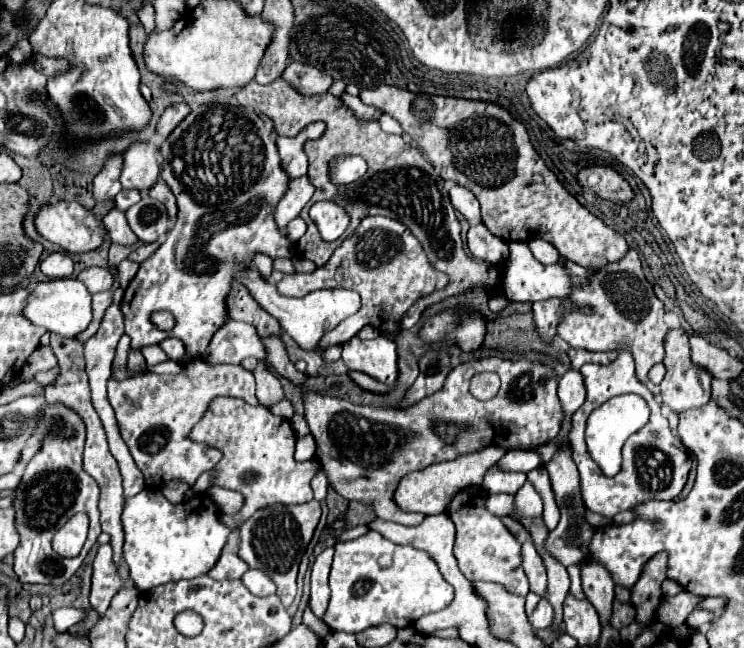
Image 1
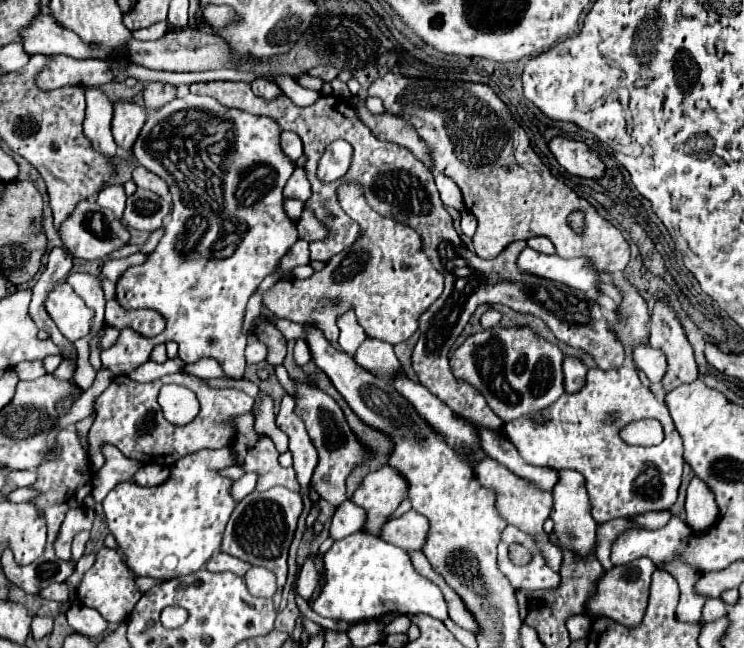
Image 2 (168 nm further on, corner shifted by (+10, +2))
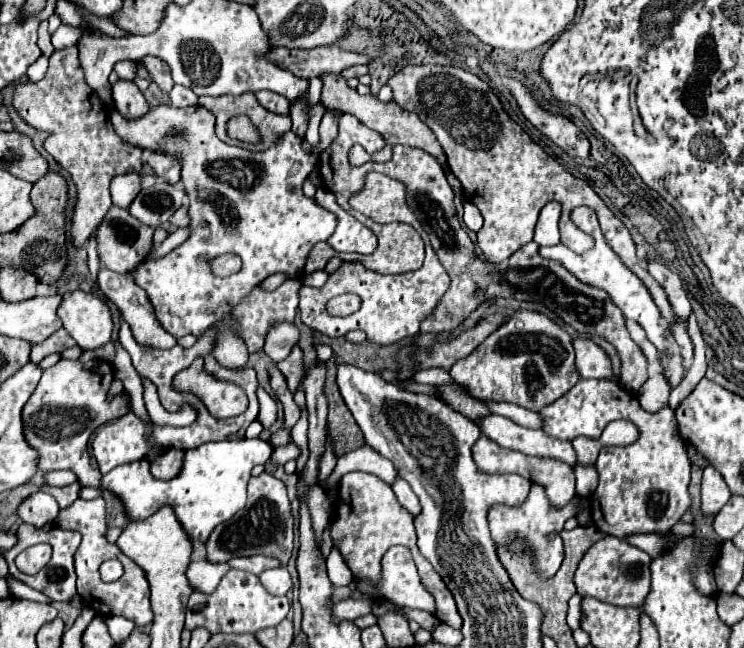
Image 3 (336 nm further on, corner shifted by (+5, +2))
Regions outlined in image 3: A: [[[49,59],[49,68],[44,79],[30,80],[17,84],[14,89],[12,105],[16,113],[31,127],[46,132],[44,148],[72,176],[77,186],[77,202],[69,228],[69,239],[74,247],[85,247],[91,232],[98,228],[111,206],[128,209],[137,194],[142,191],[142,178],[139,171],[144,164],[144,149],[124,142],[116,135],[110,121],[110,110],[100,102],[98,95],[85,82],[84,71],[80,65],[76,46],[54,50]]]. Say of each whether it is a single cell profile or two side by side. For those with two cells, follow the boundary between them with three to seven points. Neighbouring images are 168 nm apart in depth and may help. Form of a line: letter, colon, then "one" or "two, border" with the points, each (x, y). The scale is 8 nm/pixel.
A: two, border (137, 172), (117, 174), (110, 181), (109, 193), (113, 205)

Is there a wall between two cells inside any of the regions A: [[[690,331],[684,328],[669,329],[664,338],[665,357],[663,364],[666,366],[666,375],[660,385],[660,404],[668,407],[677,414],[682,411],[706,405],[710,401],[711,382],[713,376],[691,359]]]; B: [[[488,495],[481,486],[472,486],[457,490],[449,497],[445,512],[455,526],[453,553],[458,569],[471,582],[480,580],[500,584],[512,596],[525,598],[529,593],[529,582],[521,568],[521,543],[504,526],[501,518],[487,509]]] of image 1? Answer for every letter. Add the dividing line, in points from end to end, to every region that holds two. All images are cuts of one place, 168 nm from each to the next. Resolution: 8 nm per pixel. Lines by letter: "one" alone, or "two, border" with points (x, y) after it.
A: one
B: one

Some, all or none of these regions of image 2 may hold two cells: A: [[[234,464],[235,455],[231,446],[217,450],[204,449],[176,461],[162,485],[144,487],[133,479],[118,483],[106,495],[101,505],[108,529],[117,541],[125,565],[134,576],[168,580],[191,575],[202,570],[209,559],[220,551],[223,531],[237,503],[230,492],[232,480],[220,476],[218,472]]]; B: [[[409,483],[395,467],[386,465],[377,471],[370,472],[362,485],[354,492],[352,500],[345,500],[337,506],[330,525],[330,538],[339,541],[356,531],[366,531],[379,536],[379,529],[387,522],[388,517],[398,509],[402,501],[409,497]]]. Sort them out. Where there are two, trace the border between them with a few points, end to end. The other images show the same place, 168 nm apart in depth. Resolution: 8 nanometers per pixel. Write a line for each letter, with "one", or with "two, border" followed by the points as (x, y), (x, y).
A: one
B: two, border (350, 500), (367, 512), (367, 521), (363, 525), (363, 529)

